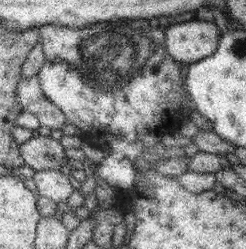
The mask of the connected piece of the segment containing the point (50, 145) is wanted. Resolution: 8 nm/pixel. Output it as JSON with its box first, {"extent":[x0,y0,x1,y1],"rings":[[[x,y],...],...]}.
{"extent":[19,135,65,171],"rings":[[[36,135],[19,146],[19,153],[26,166],[34,171],[59,170],[65,159],[65,147],[52,137]]]}

